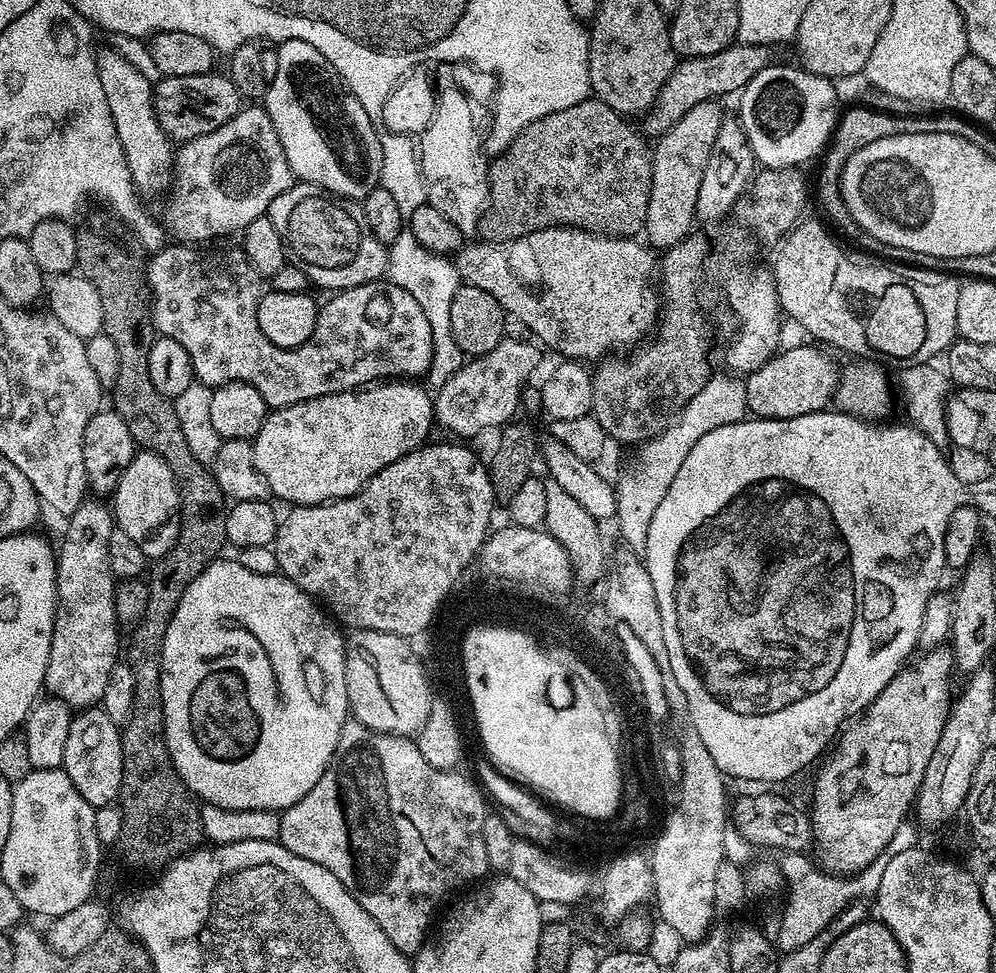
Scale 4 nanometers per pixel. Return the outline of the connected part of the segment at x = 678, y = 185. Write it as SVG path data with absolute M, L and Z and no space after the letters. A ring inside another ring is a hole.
M715 99L698 102L698 106L686 110L676 125L655 141L650 206L646 206L646 218L642 221L642 228L648 235L647 243L653 249L672 248L688 239L693 231L692 220L697 219L698 186L702 186L702 174L706 174L706 162L710 162L714 138L718 138L718 130L726 119L726 112L716 103Z

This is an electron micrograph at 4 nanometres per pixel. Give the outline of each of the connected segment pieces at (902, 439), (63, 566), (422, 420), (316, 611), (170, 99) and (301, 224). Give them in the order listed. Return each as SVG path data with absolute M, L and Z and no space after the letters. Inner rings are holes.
M825 410L799 416L793 420L745 418L737 424L718 426L718 430L710 430L710 434L702 434L702 438L698 438L694 450L690 450L690 454L686 454L686 462L682 462L682 467L678 469L678 475L674 478L674 482L670 482L670 490L666 490L666 498L662 498L658 510L654 510L654 519L650 521L650 534L646 534L646 546L642 553L642 559L648 565L650 582L654 582L654 594L658 598L658 610L662 614L662 635L666 638L666 650L670 654L668 672L674 678L678 678L678 686L682 686L682 694L686 694L686 702L688 703L687 719L694 726L694 730L698 730L698 738L702 738L706 750L710 750L710 758L714 758L714 762L725 777L732 779L733 776L736 780L765 780L768 783L765 785L772 786L770 784L774 783L775 780L788 780L791 776L798 775L803 768L810 767L812 763L815 765L825 755L824 747L828 743L831 745L837 739L838 733L845 727L846 721L863 713L864 709L874 702L874 698L878 698L878 694L882 694L885 686L899 674L900 669L905 667L907 660L904 659L912 651L917 651L917 640L919 631L922 630L927 602L930 601L932 595L938 592L941 587L939 586L940 579L943 578L944 572L946 573L944 563L946 526L950 526L950 516L954 514L954 510L958 510L958 506L965 503L964 492L966 492L966 488L955 477L949 464L949 457L941 448L936 446L918 427L908 422L905 423L869 422L859 416L849 416L847 412Z
M85 498L67 520L64 541L56 552L56 617L44 688L70 709L83 710L101 703L107 680L118 662L116 655L122 652L116 619L118 584L108 561L114 513L103 499Z
M408 378L386 380L359 390L335 392L285 408L271 409L252 440L254 466L258 474L266 478L273 497L289 500L292 506L326 504L330 500L353 496L366 481L378 474L378 470L421 447L429 439L431 428L434 428L434 400L429 389Z
M217 558L208 564L206 570L202 570L202 574L198 574L198 578L194 578L194 582L190 582L190 586L186 586L182 598L176 603L175 610L172 611L160 663L164 741L176 767L176 772L197 801L213 804L226 810L280 812L294 806L294 802L298 802L303 796L310 794L310 790L314 790L314 786L322 778L322 774L328 768L328 764L336 752L340 732L344 729L346 717L349 715L346 666L344 665L346 640L343 635L340 637L341 629L325 615L321 605L307 592L301 590L297 584L291 584L280 574L274 576L253 574L251 570L246 570L246 566L242 566L234 558L224 559ZM224 636L228 636L228 684L240 684L240 688L232 688L232 692L236 692L236 696L228 696L228 700L224 700ZM244 692L252 692L252 696L256 696L256 692L260 692L260 700L248 700L248 696L244 696ZM224 708L228 708L228 736L232 736L232 728L236 728L236 732L244 732L244 744L260 744L260 748L256 748L256 752L252 752L252 756L248 756L248 760L244 760L244 764L232 764L232 768L224 768Z
M207 72L193 76L166 76L155 81L156 117L169 140L183 142L205 136L239 114L242 107L240 91L227 75L216 75Z
M310 184L310 192L312 194L292 206L286 218L286 228L280 236L287 263L298 266L298 270L302 270L302 274L306 274L315 287L317 284L320 288L343 290L365 284L370 272L359 264L360 243L364 236L366 240L361 221L357 217L356 221L346 209L328 202L329 197L318 185Z

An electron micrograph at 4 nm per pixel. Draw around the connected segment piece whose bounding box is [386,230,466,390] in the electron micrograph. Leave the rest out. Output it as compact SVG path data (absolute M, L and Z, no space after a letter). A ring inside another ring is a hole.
M410 230L400 232L387 252L387 279L402 286L402 290L406 290L406 294L414 298L414 302L422 306L426 322L430 322L434 354L428 367L426 384L429 389L439 390L466 361L463 350L458 346L458 342L454 342L454 334L450 330L450 302L454 302L454 294L462 287L460 272L447 255L431 252L420 245L418 238L414 238Z

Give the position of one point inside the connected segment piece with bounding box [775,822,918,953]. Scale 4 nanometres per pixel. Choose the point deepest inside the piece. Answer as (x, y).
(817, 896)

